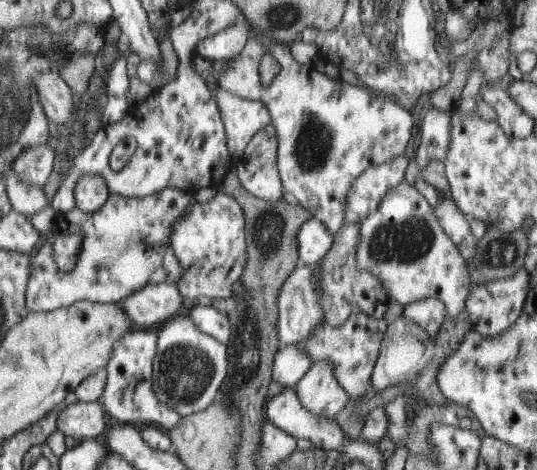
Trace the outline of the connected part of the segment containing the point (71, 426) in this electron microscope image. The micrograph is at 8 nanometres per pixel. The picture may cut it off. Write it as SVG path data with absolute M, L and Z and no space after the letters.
M101 401L70 404L59 413L56 420L57 430L80 440L99 439L109 422Z

